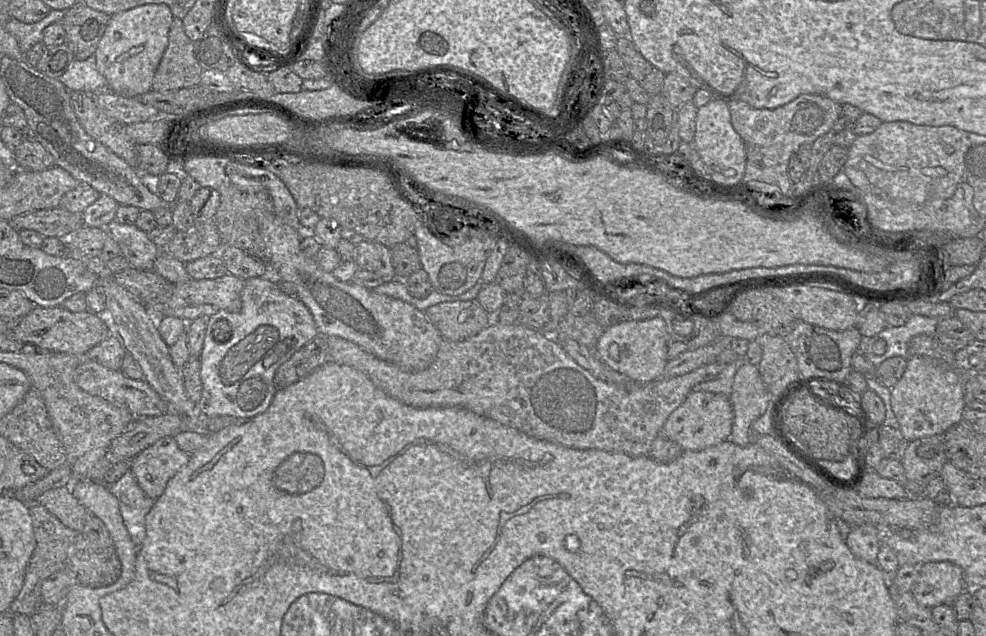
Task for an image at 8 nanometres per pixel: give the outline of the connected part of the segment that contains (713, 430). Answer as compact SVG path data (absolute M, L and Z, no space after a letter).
M692 391L667 418L661 434L676 442L683 451L699 451L729 439L734 411L730 396L721 393Z

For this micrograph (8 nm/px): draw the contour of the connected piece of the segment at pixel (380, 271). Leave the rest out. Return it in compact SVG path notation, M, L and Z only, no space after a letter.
M364 239L356 245L355 262L359 269L379 275L383 282L390 282L397 278L391 261L390 248L383 244Z

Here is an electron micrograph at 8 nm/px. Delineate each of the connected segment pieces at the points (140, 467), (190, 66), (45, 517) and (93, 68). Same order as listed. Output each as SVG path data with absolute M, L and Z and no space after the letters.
M166 436L137 454L132 459L130 470L141 489L155 500L188 460L189 454L179 448L174 437Z
M174 17L168 45L155 72L152 90L166 92L200 85L203 68L194 53L194 42L186 35L183 21Z
M36 502L28 504L36 539L36 547L25 571L23 586L17 597L13 600L9 612L10 614L23 614L30 617L42 603L41 588L43 583L52 574L65 567L69 548L77 532L66 527L44 506Z
M95 55L85 60L74 60L59 81L69 91L95 94L108 89L105 77L97 70Z

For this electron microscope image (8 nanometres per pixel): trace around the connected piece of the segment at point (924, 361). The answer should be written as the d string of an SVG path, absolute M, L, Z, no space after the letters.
M926 356L908 357L905 372L891 388L891 407L899 422L899 430L908 442L922 437L943 435L949 427L961 421L962 411L965 408L963 375L958 369L943 361Z

